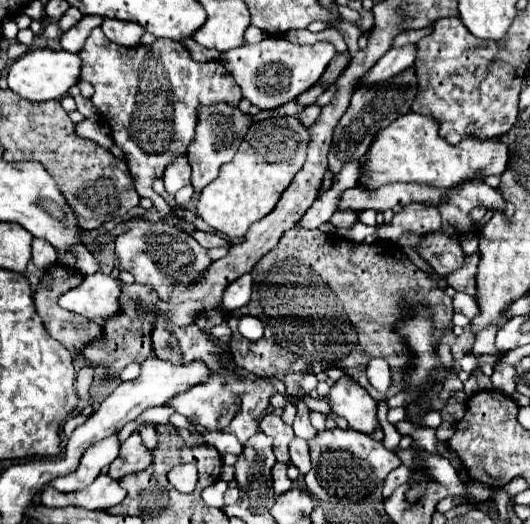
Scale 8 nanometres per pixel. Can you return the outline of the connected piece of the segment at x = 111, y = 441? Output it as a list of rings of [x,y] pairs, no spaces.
[[[111,434],[109,438],[103,438],[103,442],[95,442],[89,450],[85,450],[79,468],[63,478],[55,478],[51,486],[59,492],[77,492],[85,486],[89,486],[105,466],[109,466],[117,454],[119,454],[119,436]]]

